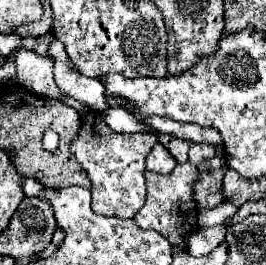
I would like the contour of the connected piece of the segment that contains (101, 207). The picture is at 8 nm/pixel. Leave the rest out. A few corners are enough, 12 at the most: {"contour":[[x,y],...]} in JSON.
{"contour":[[82,117],[70,149],[92,181],[92,209],[132,219],[158,137]]}

